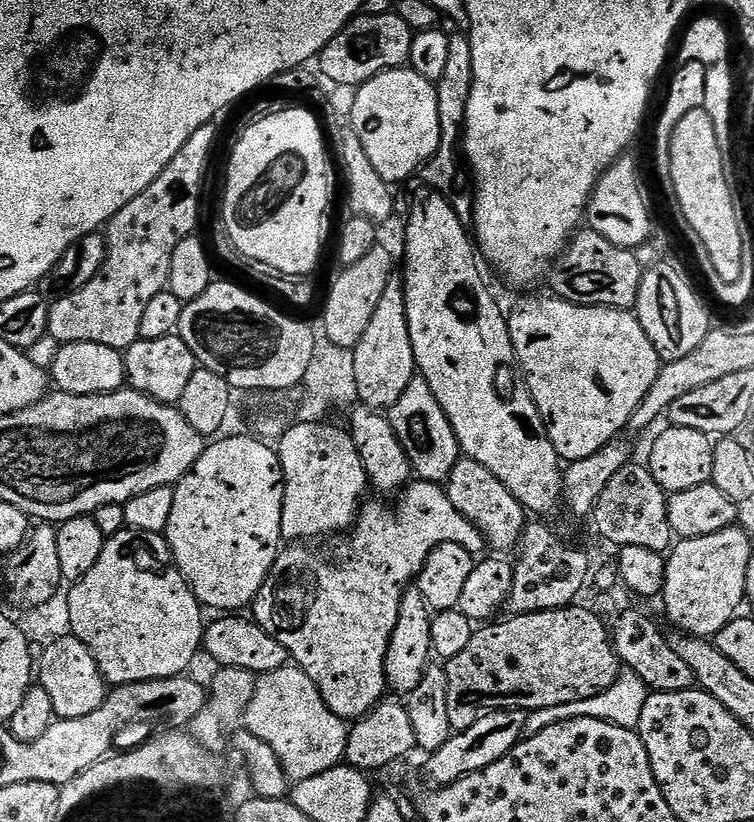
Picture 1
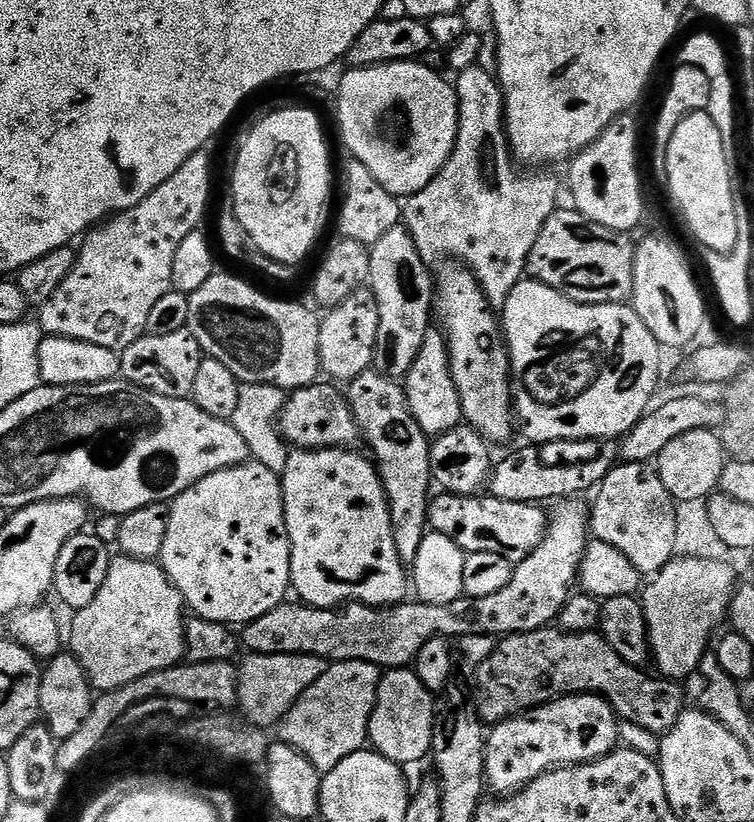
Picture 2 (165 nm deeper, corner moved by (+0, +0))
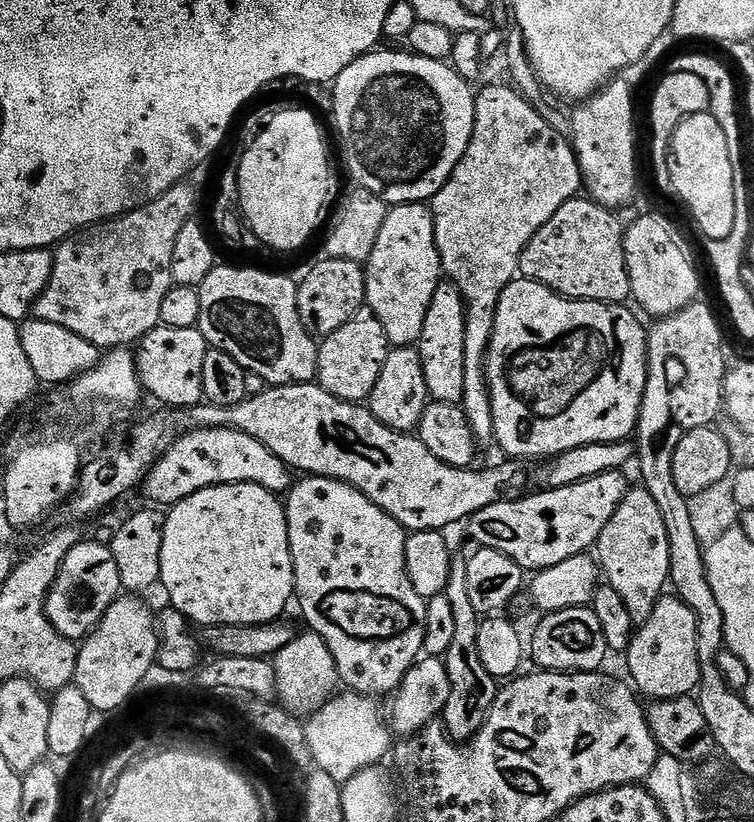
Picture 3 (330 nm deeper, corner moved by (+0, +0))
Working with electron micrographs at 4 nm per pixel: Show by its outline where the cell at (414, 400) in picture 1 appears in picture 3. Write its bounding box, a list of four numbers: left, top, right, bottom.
[418,282,466,404]

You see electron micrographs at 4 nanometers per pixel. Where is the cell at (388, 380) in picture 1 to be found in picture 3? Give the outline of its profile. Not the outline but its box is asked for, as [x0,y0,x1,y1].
[364,203,442,348]

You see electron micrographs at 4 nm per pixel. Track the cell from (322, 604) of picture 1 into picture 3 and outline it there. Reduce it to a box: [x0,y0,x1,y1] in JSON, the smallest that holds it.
[466,471,630,574]

